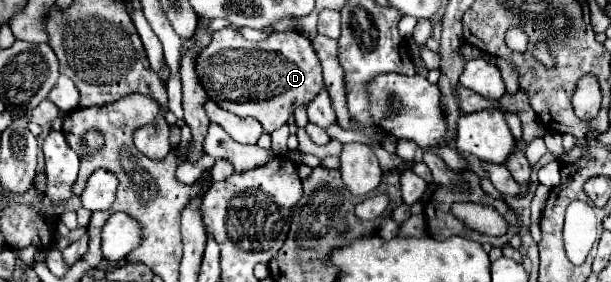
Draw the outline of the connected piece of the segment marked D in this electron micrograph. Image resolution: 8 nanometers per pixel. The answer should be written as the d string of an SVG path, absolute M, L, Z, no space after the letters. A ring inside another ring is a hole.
M223 28L197 58L197 72L211 100L237 116L253 116L271 134L301 104L309 104L323 88L321 64L311 42L299 32L273 32L263 42L249 42L237 30Z

